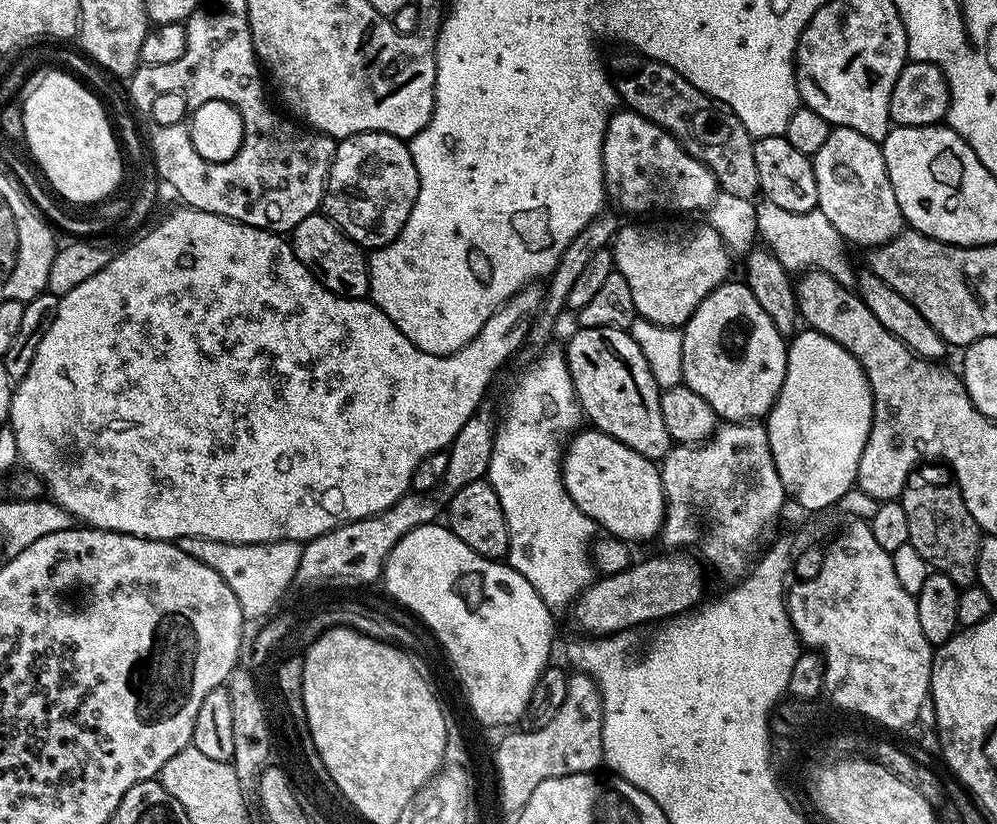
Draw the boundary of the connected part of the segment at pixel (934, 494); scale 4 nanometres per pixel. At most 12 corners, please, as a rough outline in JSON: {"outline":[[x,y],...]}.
{"outline":[[905,487],[908,543],[959,589],[981,531],[959,487]]}

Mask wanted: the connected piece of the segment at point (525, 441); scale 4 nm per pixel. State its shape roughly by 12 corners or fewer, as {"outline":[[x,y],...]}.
{"outline":[[551,348],[508,392],[486,479],[507,564],[549,608],[593,583],[598,526],[564,485],[582,413]]}

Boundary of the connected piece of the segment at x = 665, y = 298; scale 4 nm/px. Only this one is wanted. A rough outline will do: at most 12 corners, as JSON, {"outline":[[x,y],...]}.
{"outline":[[711,223],[619,229],[636,315],[679,329],[733,257]]}

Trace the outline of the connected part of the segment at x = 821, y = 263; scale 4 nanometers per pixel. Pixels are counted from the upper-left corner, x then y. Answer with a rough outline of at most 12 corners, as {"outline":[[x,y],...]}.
{"outline":[[759,201],[756,228],[789,272],[853,289],[846,242],[820,209]]}

